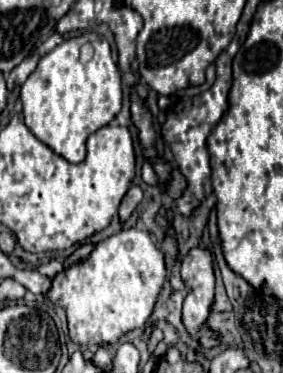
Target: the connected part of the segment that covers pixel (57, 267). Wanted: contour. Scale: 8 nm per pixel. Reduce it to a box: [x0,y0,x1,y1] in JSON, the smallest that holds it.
[38,259,64,278]

